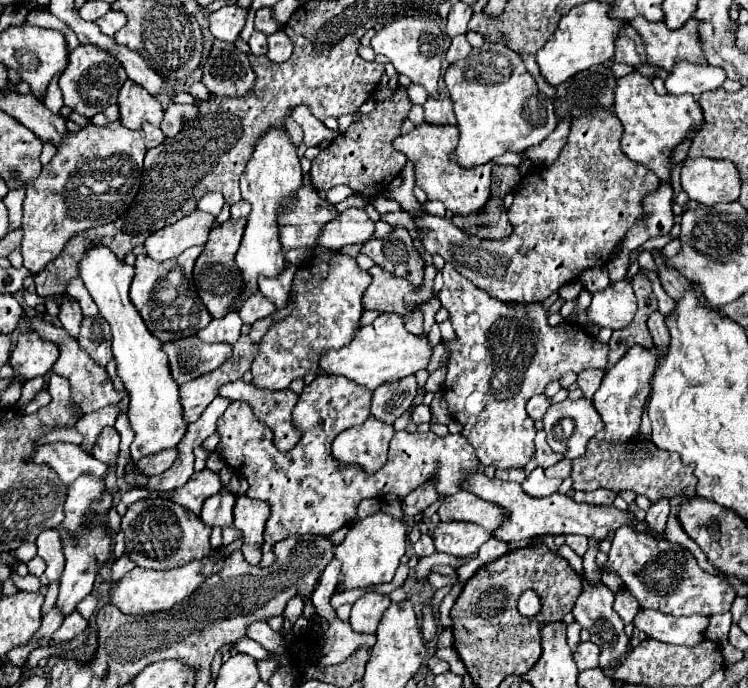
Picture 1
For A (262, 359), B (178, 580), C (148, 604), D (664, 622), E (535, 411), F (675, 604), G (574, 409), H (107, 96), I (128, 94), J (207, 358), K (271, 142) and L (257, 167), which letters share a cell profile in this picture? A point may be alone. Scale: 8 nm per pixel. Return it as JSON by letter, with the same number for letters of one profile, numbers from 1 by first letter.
{"A":1,"B":2,"C":2,"D":3,"E":4,"F":5,"G":6,"H":7,"I":8,"J":9,"K":10,"L":10}

